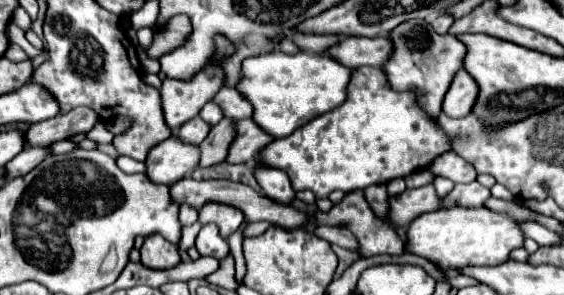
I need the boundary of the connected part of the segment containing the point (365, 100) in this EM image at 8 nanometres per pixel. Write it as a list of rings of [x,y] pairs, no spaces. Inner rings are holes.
[[[361,66],[353,70],[347,86],[347,100],[341,106],[313,118],[309,124],[297,128],[291,136],[267,144],[257,154],[255,164],[283,170],[289,176],[295,192],[311,190],[317,198],[325,198],[333,190],[353,192],[371,184],[385,184],[393,178],[405,178],[413,170],[423,170],[435,156],[447,150],[451,150],[449,136],[445,136],[435,120],[425,116],[425,112],[417,106],[413,92],[391,90],[381,68]]]

